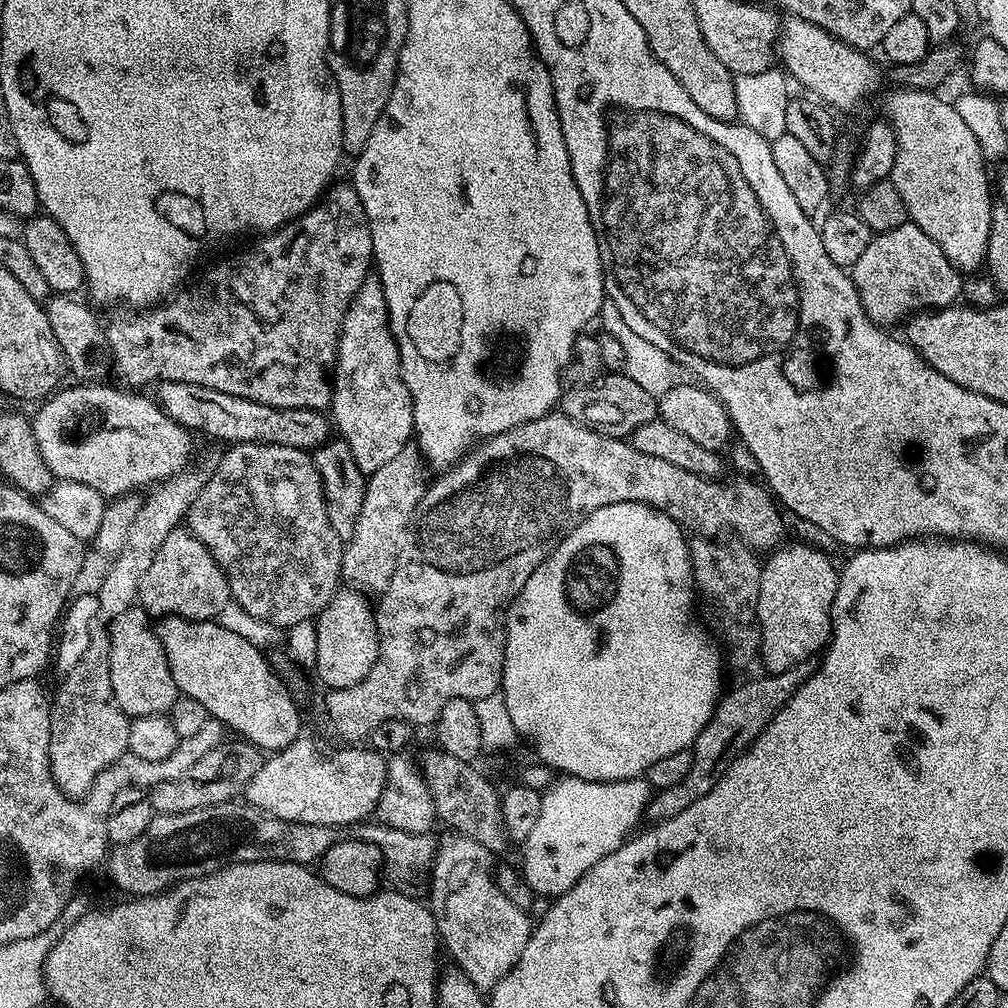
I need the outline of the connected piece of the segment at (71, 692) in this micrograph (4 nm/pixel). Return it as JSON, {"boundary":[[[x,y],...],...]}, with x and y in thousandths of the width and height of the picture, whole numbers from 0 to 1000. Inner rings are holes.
{"boundary":[[[88,654],[85,662],[91,667],[74,665],[63,674],[60,688],[54,690],[52,731],[50,732],[50,764],[54,776],[68,792],[81,792],[91,777],[114,754],[127,746],[129,712],[113,692],[113,681],[101,659]],[[99,663],[99,667],[97,666]]]}

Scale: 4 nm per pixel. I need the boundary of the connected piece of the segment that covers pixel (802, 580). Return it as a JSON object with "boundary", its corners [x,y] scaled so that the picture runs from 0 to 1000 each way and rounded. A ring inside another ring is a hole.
{"boundary":[[[785,538],[786,540],[779,539],[777,542],[769,545],[765,549],[766,552],[763,556],[757,557],[754,565],[754,588],[752,589],[752,605],[750,612],[754,614],[754,650],[753,652],[758,655],[759,661],[762,663],[763,668],[773,669],[784,665],[788,661],[792,661],[792,657],[797,655],[806,655],[820,640],[825,630],[825,598],[829,592],[829,580],[831,578],[831,563],[827,559],[826,553],[821,552],[818,548],[813,548],[813,545],[806,543],[804,540],[797,540],[793,538]]]}

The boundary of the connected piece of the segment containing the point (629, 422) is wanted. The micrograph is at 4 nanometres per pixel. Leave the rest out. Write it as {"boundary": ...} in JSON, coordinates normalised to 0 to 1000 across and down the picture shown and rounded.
{"boundary":[[[599,371],[589,381],[576,381],[566,386],[567,390],[557,392],[555,408],[575,421],[582,421],[598,433],[626,434],[641,419],[652,416],[653,397],[637,387],[628,375],[620,371]]]}

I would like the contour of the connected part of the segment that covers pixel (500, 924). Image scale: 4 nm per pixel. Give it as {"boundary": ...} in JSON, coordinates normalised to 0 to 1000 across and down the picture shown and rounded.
{"boundary":[[[444,827],[441,833],[436,834],[433,842],[433,853],[429,857],[427,874],[427,900],[433,909],[433,924],[437,927],[439,943],[448,947],[447,955],[470,974],[477,982],[486,982],[510,962],[514,950],[518,950],[518,942],[522,942],[522,935],[526,931],[530,917],[524,914],[525,906],[519,901],[510,899],[502,887],[492,877],[490,868],[489,846],[482,843],[470,831],[455,827]]]}

